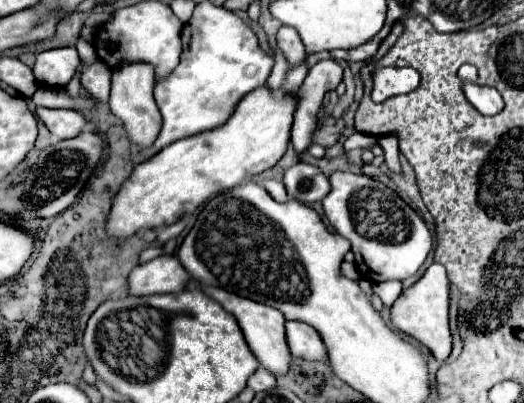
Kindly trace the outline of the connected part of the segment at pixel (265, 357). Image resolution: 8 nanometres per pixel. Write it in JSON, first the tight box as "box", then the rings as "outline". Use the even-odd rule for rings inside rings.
{"box":[189,282,293,376],"outline":[[[191,282],[189,286],[197,286],[203,292],[209,292],[213,300],[217,300],[229,314],[235,316],[235,320],[237,320],[237,324],[239,324],[239,328],[241,328],[241,332],[245,336],[245,342],[247,342],[249,350],[253,352],[253,356],[259,360],[259,364],[263,368],[267,368],[275,376],[285,376],[289,372],[293,356],[291,356],[291,350],[289,350],[289,344],[287,344],[287,336],[285,336],[285,316],[277,308],[253,302],[249,298],[241,298],[237,294],[229,294],[225,290],[207,288],[207,286],[201,286],[199,282]]]}

